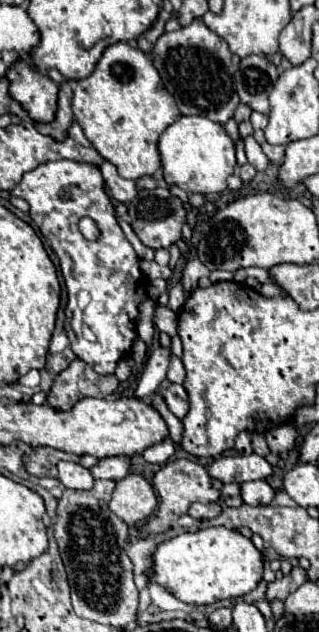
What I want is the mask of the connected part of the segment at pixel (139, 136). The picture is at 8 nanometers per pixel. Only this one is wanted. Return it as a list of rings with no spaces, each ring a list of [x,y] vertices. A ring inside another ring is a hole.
[[[127,42],[107,46],[95,64],[95,72],[77,82],[73,114],[95,150],[117,166],[119,176],[129,180],[161,172],[157,140],[161,132],[179,118],[175,102],[171,102],[171,94],[163,90],[151,58]]]

